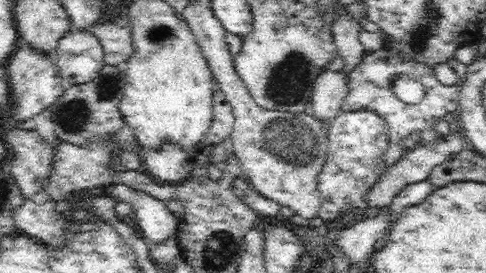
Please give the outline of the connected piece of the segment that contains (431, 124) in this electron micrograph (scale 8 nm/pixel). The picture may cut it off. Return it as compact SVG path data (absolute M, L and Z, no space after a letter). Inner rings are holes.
M383 46L374 52L366 53L362 63L348 74L349 90L342 102L341 110L370 110L382 116L389 131L389 144L383 155L385 167L389 168L398 163L402 156L410 151L411 145L421 147L430 141L436 141L439 135L436 132L437 122L444 117L454 117L457 114L461 85L466 79L467 66L456 59L446 64L457 73L458 82L454 85L442 84L434 73L436 67L406 60L399 51L392 51L390 47ZM401 73L420 81L424 86L425 94L419 103L405 104L391 91L392 82Z

